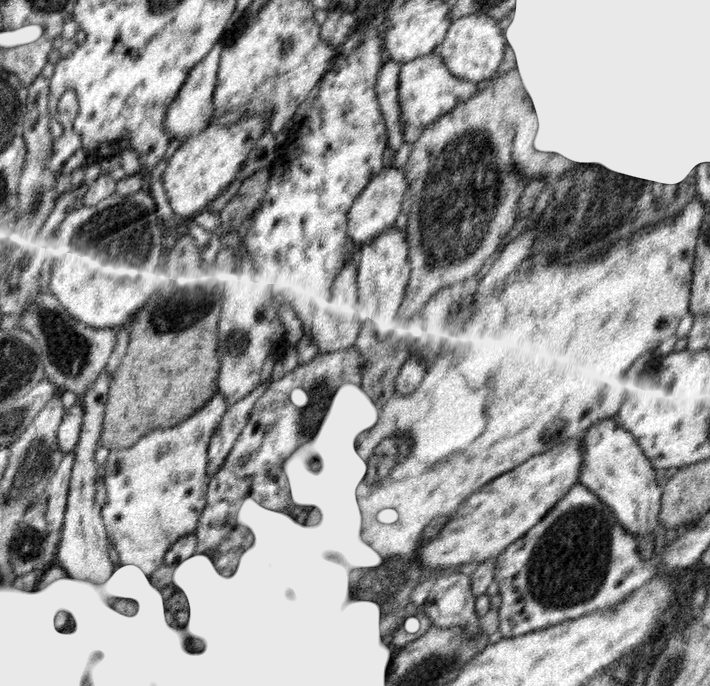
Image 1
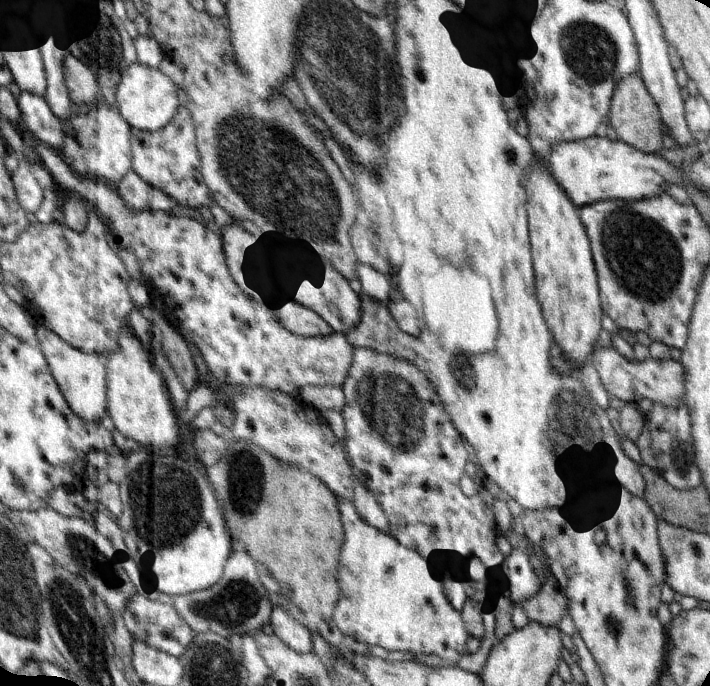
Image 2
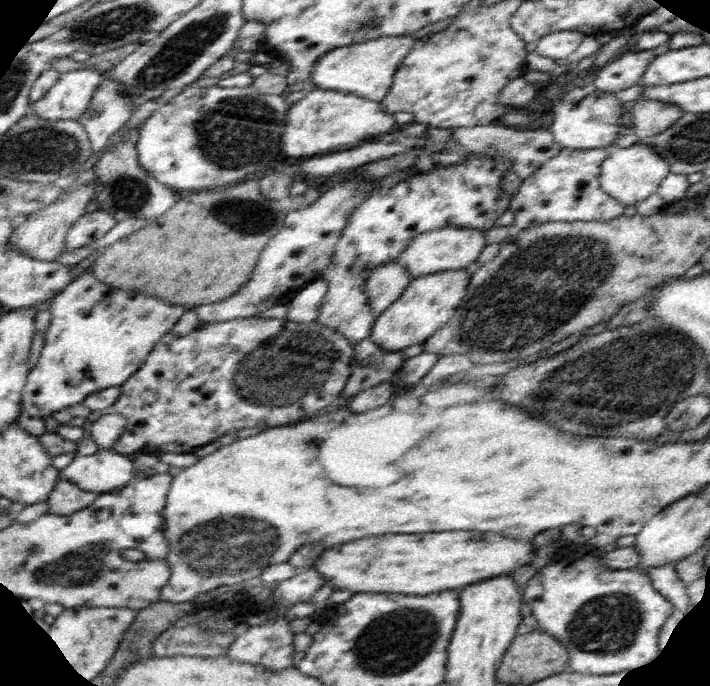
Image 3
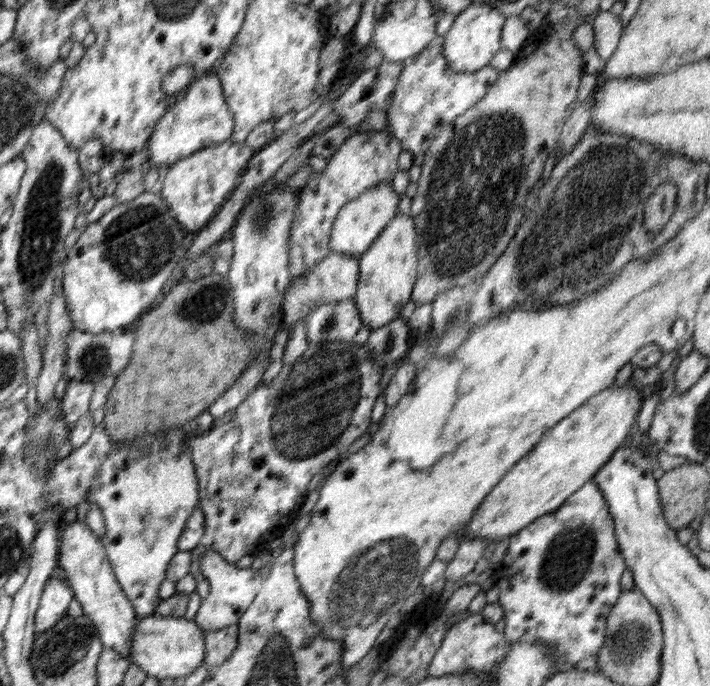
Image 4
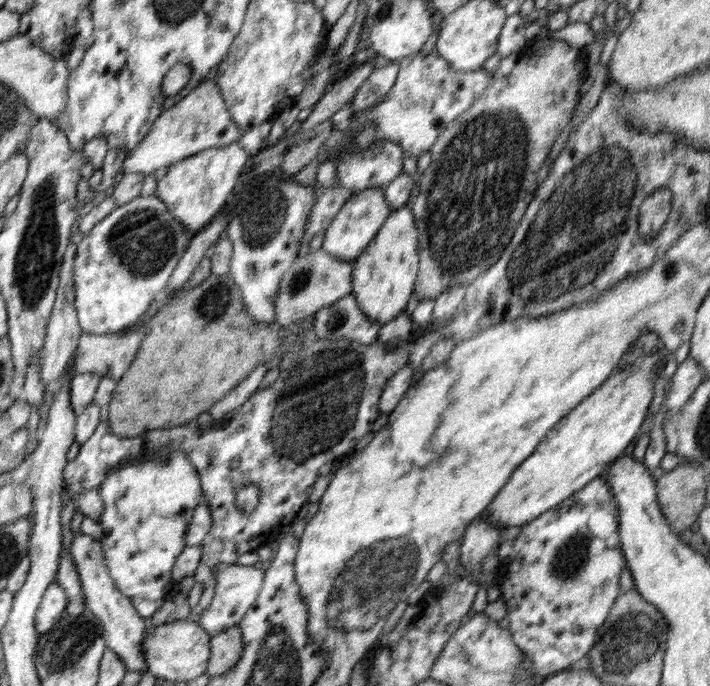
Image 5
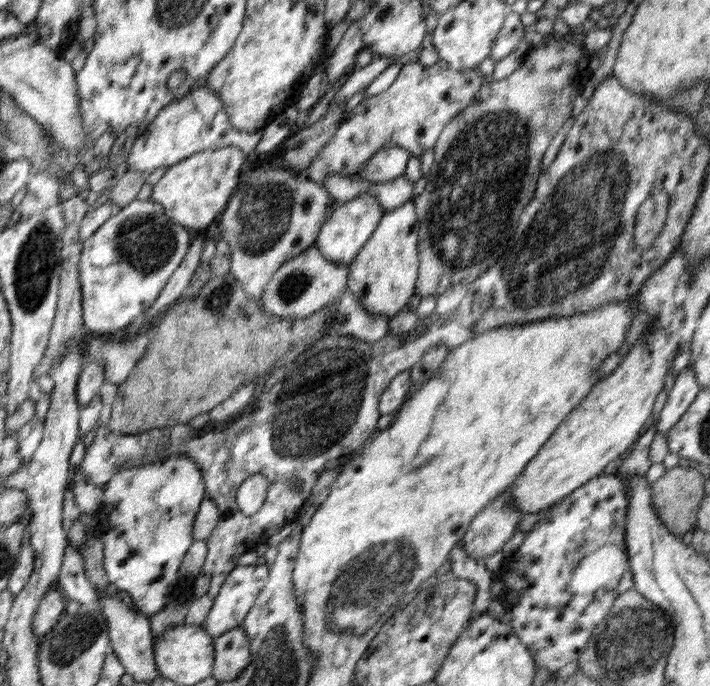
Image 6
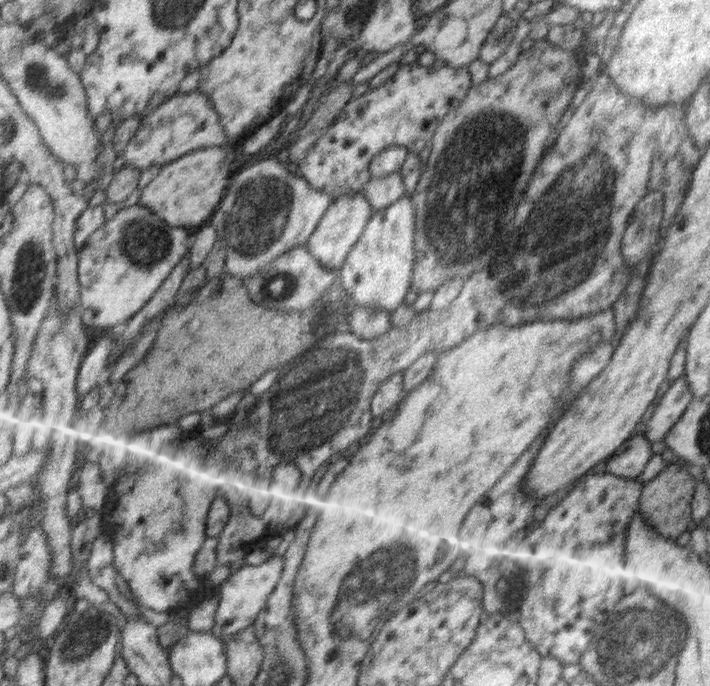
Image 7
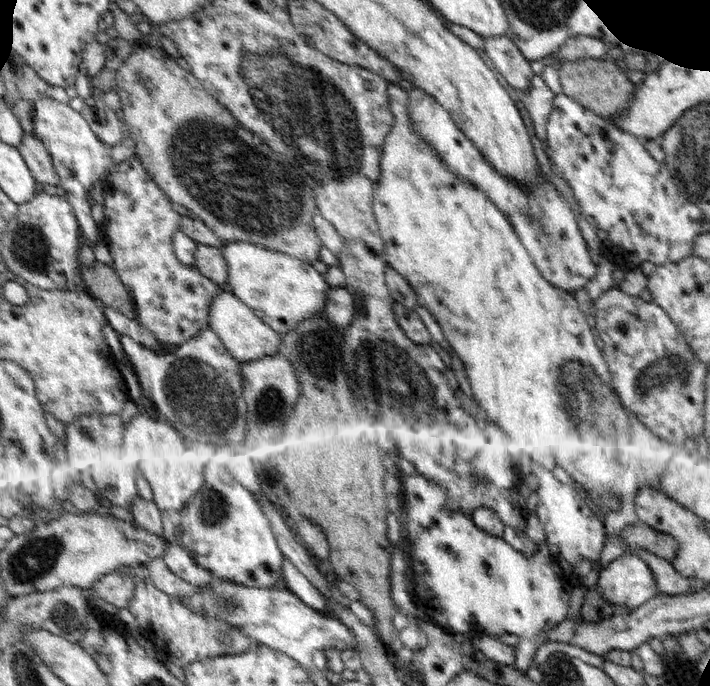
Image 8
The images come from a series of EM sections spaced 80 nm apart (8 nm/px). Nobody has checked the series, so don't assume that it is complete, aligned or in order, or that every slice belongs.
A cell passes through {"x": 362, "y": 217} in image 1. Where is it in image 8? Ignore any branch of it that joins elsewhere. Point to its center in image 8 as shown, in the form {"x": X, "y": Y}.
{"x": 237, "y": 325}

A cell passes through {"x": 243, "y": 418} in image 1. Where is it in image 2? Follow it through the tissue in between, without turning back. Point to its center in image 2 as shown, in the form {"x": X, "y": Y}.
{"x": 370, "y": 509}

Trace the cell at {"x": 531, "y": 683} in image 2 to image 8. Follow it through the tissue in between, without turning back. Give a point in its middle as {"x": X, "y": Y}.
{"x": 626, "y": 581}

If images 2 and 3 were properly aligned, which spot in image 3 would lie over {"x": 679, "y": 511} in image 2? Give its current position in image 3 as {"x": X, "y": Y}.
{"x": 136, "y": 635}

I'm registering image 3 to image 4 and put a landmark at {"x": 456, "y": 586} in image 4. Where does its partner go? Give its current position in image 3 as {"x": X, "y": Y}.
{"x": 292, "y": 598}

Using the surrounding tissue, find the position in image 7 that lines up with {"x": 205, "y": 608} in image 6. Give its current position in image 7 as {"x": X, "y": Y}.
{"x": 211, "y": 609}

